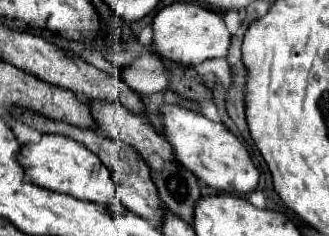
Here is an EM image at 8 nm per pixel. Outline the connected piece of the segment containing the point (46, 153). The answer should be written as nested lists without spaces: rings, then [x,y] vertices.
[[[46,133],[38,143],[28,143],[20,149],[20,165],[24,167],[30,181],[38,187],[60,191],[72,195],[76,199],[92,201],[92,203],[112,203],[116,197],[116,183],[112,181],[112,173],[102,161],[78,141],[72,141],[64,135]]]

